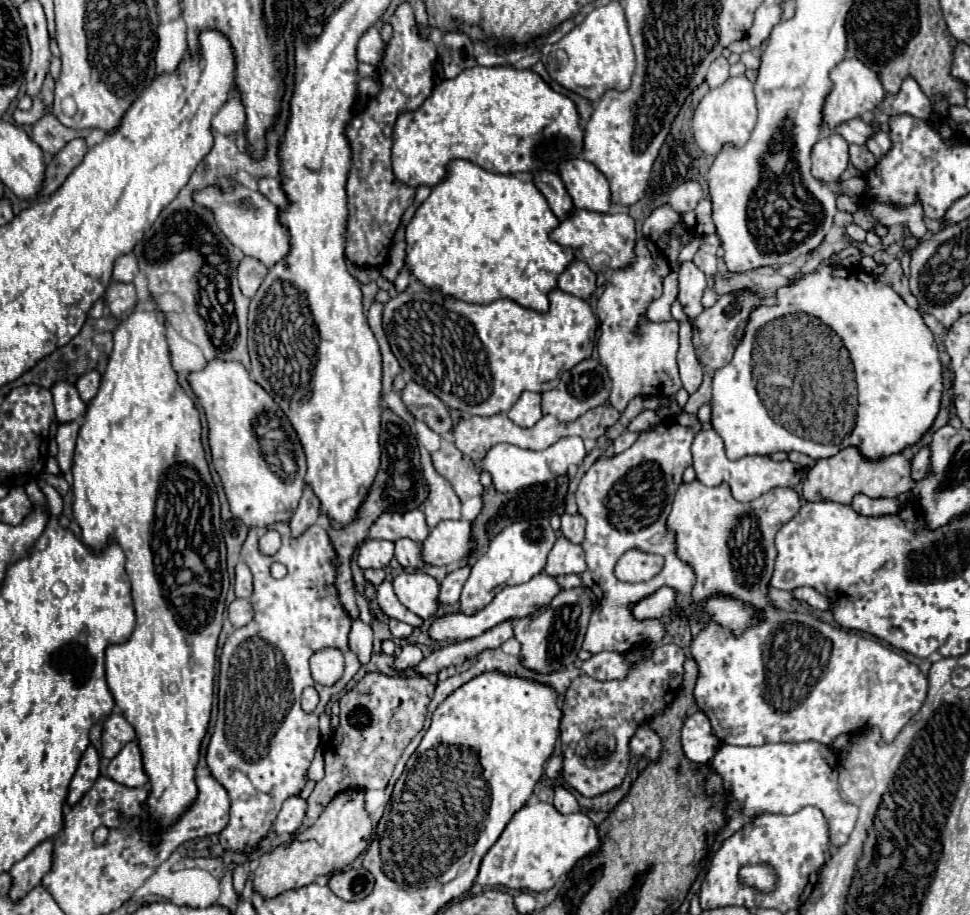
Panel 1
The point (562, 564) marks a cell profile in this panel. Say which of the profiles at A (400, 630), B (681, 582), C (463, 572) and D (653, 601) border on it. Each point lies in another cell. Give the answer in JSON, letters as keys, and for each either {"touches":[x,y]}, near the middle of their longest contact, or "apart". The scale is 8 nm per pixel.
{"A":"apart","B":{"touches":[584,559]},"C":"apart","D":"apart"}

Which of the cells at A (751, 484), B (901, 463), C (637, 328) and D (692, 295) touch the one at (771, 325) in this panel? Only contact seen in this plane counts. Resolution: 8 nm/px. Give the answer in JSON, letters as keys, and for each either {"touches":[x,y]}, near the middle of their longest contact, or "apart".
{"A":{"touches":[725,450]},"B":{"touches":[860,454]},"C":"apart","D":"apart"}

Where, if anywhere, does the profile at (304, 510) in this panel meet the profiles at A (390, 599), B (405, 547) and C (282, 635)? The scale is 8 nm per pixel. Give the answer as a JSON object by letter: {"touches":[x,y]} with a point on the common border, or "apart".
{"A":"apart","B":"apart","C":{"touches":[303,532]}}

